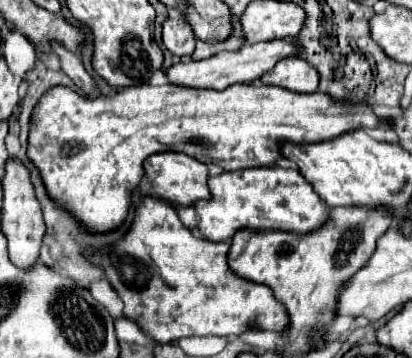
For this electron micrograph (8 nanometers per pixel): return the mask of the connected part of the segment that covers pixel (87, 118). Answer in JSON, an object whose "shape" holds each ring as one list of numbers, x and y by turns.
{"shape":[[142,85,122,89,108,97,80,97,68,87,52,87,36,105,30,129,28,157,40,169,42,181,52,199,66,205,66,209,80,219,88,231,106,233,116,229,130,207,132,193,142,179,142,163,158,151,180,151,202,163,216,163,224,171,248,167,272,167,282,157,282,143,320,143,344,135,354,129,386,127,390,121,378,117,374,107,366,101,352,103,346,99,332,99,326,93,292,93,272,85,230,85,224,91,190,89,178,85]]}

